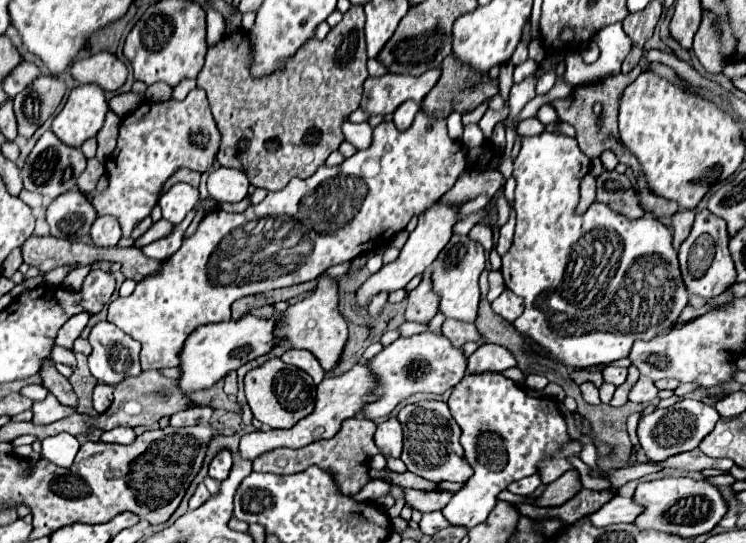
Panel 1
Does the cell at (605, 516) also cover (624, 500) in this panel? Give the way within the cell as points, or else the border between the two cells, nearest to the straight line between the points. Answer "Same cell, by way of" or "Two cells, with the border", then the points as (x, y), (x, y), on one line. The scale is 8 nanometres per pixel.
Same cell, by way of (613, 506)

